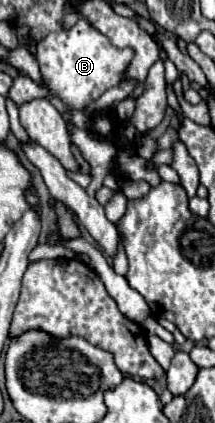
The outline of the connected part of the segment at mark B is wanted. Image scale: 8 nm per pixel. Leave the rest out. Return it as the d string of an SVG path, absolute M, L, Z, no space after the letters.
M79 20L71 30L49 34L37 44L37 62L43 80L53 96L59 96L69 108L83 110L91 100L97 100L105 90L117 86L133 56L133 50L117 50L109 38L91 28L86 20Z

